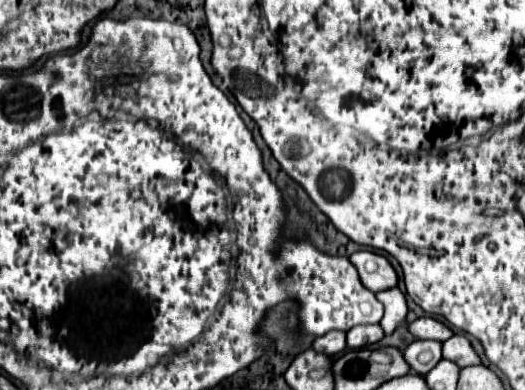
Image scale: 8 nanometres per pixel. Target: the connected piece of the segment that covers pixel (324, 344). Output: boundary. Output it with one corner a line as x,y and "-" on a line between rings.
330,331
322,337
316,337
312,349
318,353
326,353
326,355
342,353
346,349
346,333
344,331

